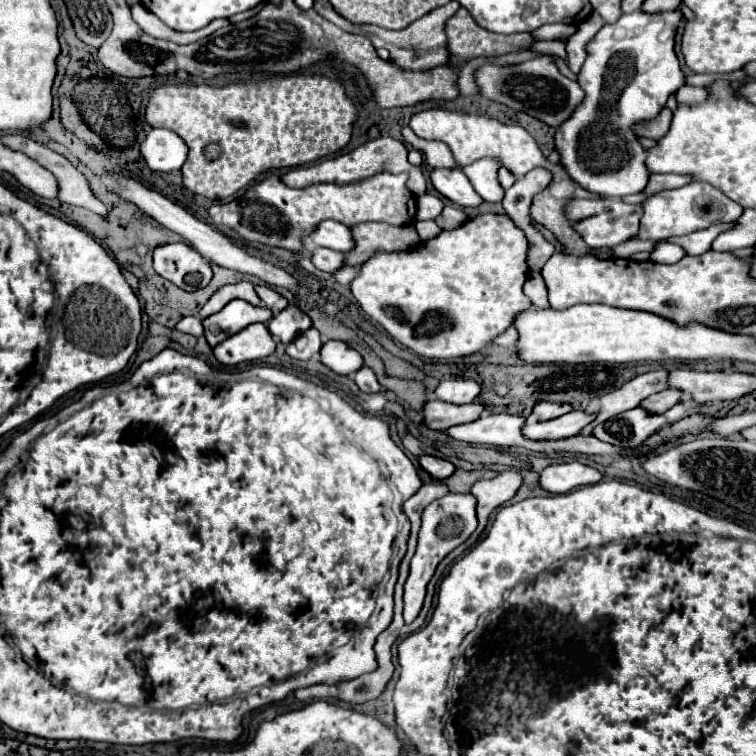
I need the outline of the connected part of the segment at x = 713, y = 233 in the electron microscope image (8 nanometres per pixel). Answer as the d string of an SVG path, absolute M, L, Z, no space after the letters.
M734 223L713 224L707 229L699 230L681 237L672 237L662 242L672 242L682 246L686 253L691 256L699 256L711 248L712 242L717 236L730 229Z

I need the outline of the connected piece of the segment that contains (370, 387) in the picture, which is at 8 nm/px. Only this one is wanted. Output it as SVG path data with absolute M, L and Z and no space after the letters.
M362 366L354 374L354 382L360 388L360 392L380 392L380 384L376 382L376 376L368 366Z

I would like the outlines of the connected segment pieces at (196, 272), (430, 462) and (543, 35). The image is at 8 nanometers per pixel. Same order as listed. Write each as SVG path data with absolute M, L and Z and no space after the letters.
M172 242L156 248L154 270L186 292L208 286L212 278L208 260L204 260L200 252L184 242Z
M422 456L420 458L420 466L424 472L428 472L434 480L446 480L448 476L452 476L454 466L448 460L442 458L434 458L434 456Z
M545 24L532 32L536 41L569 38L577 31L577 25L573 24Z

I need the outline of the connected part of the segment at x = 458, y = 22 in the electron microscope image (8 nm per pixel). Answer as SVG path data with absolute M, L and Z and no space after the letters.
M460 8L456 16L447 21L446 35L454 64L474 56L500 56L506 52L524 50L532 44L530 34L486 32L464 8Z

